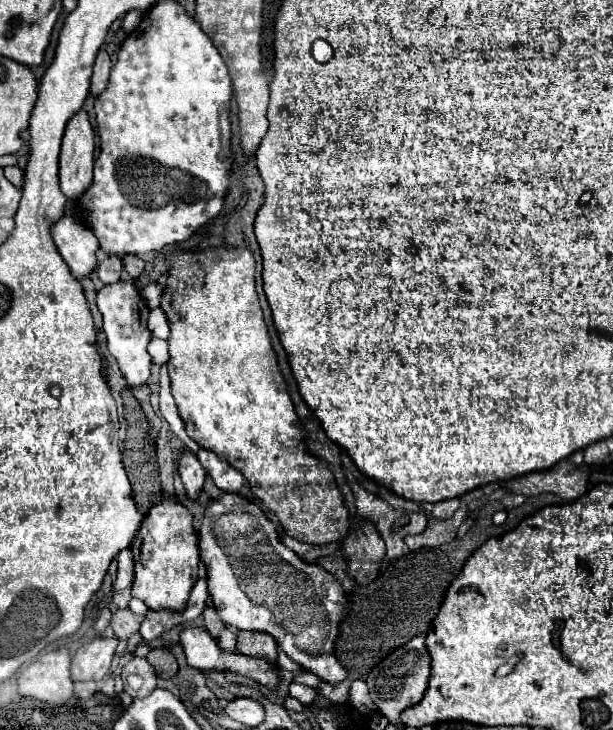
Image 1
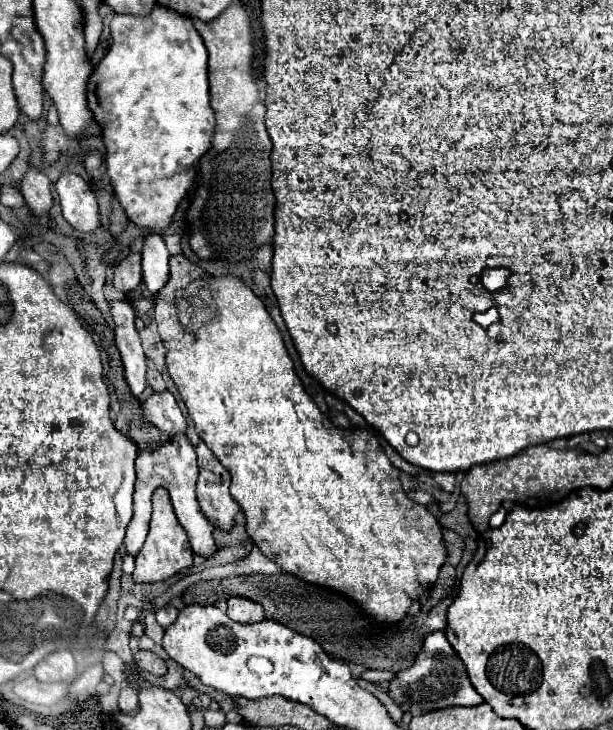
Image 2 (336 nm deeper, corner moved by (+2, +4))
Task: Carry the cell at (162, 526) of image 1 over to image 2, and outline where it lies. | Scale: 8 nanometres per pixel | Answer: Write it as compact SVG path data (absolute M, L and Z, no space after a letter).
M157 488L153 494L153 516L151 516L151 528L147 534L147 540L143 544L143 548L137 554L137 562L135 562L135 572L133 572L133 580L143 584L143 582L163 582L175 574L179 574L181 570L189 568L193 564L193 550L191 544L187 540L187 532L185 528L179 524L169 494L165 488Z

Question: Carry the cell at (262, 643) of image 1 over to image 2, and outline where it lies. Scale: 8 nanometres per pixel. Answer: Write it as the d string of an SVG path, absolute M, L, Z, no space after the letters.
M229 596L227 598L227 616L235 622L247 622L247 624L265 620L263 606L249 600L249 598L243 598L243 596Z

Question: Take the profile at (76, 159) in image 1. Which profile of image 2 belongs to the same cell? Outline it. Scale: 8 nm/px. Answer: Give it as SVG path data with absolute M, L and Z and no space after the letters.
M61 174L55 184L63 218L79 232L95 232L101 228L99 202L91 186L77 174Z

